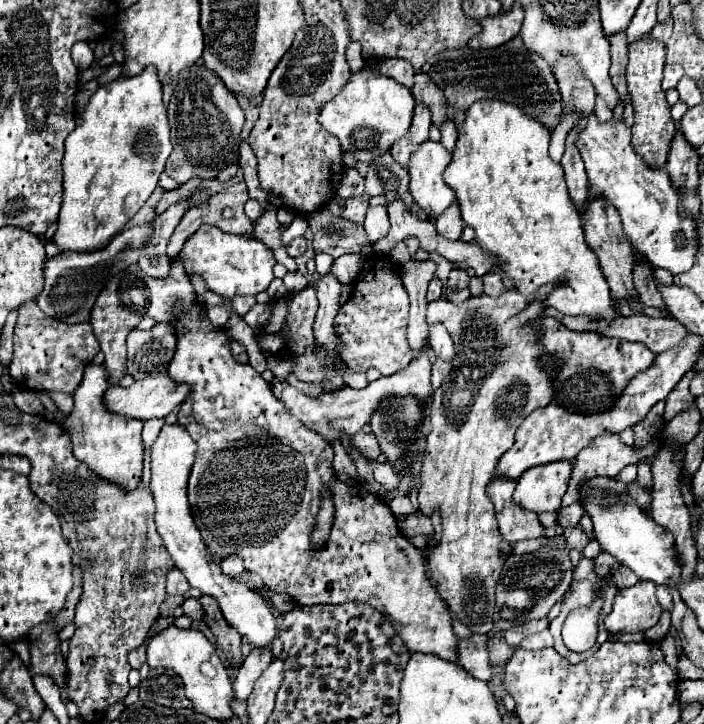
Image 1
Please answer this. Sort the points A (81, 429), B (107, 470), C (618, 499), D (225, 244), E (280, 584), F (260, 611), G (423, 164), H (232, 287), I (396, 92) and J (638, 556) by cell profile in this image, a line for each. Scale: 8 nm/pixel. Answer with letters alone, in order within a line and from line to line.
A B
C J
D H
E
F
G
I

